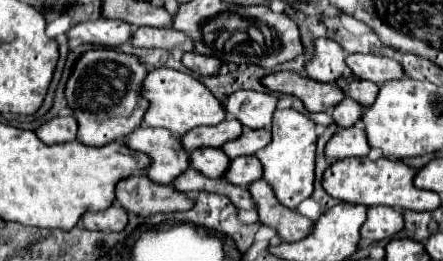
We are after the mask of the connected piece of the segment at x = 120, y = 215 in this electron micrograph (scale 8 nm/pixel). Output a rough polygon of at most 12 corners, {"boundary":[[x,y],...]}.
{"boundary":[[111,205],[81,217],[85,229],[121,233],[127,227],[127,211]]}

